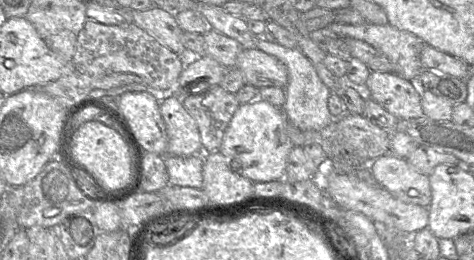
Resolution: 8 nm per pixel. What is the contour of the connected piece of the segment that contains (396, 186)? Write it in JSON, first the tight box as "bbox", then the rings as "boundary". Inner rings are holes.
{"bbox":[369,154,432,208],"boundary":[[[386,154],[373,160],[369,168],[378,185],[394,197],[429,208],[432,200],[429,175],[413,169],[406,159]]]}

